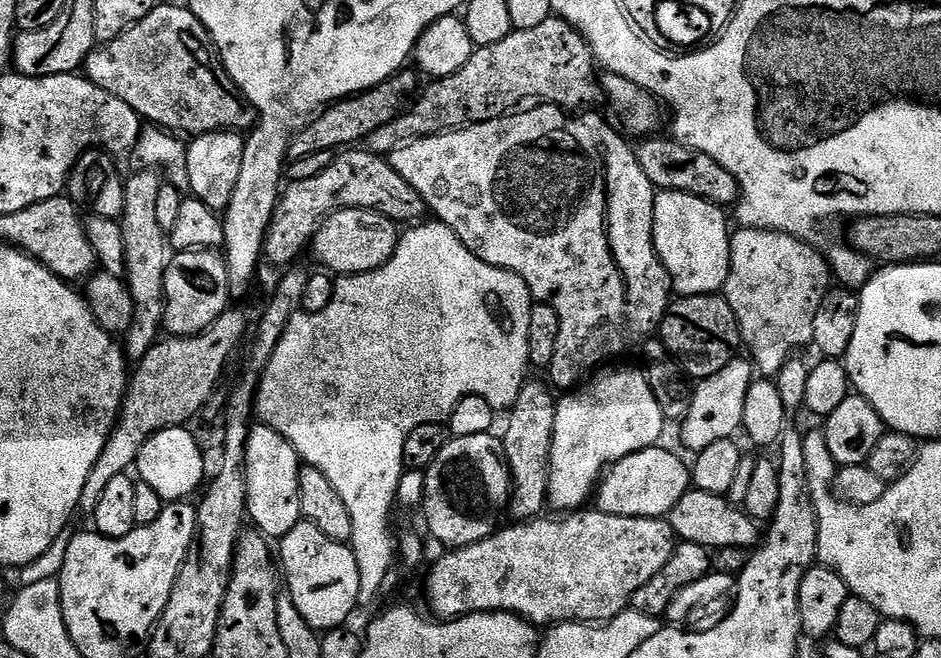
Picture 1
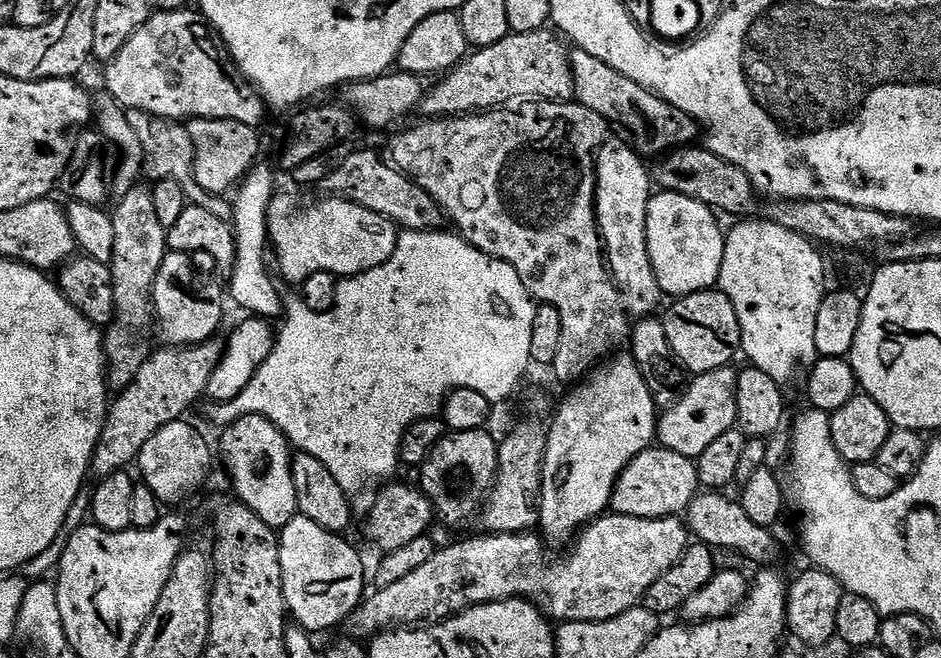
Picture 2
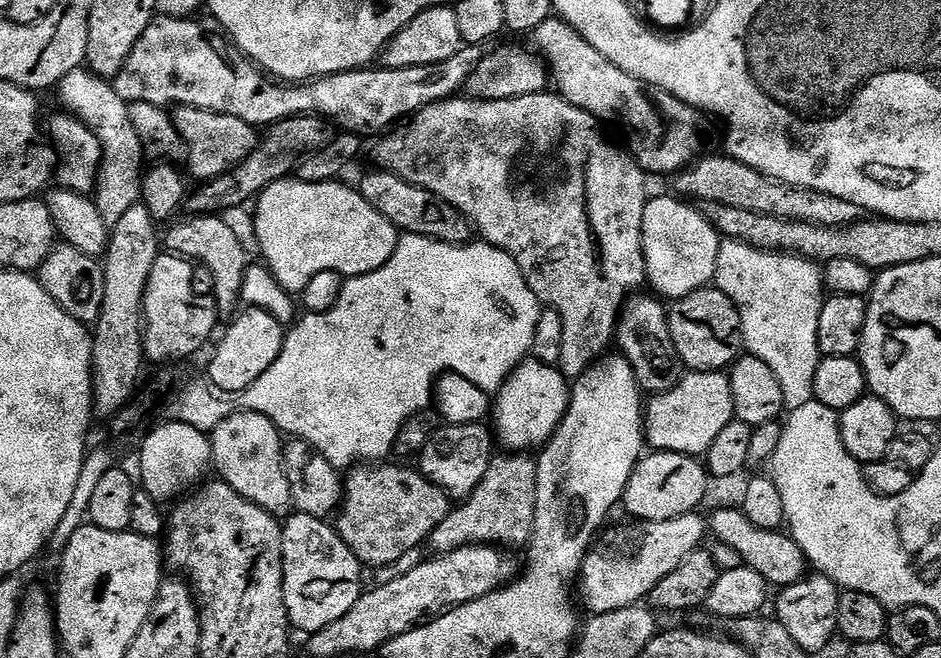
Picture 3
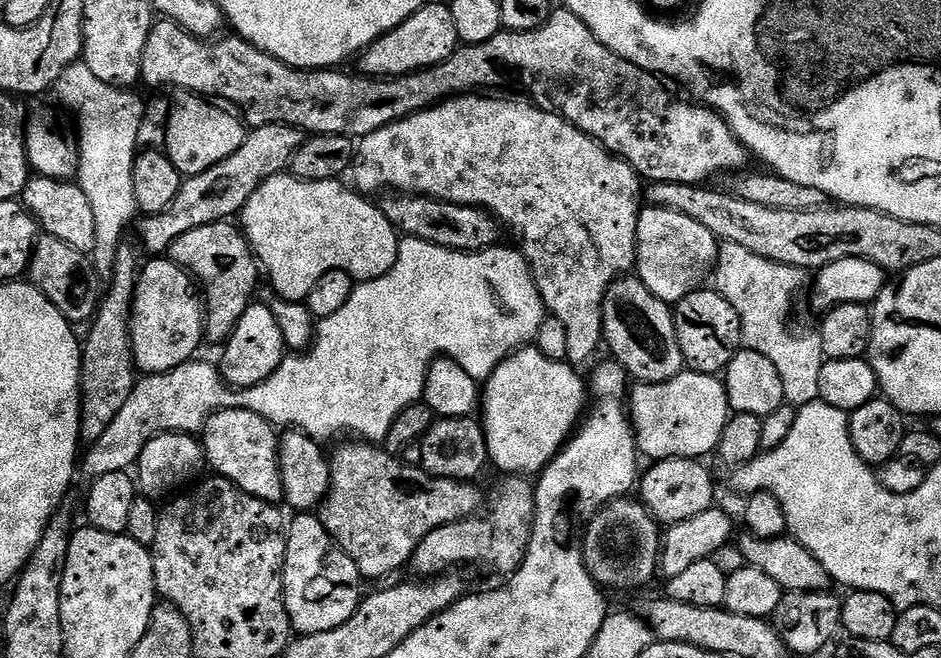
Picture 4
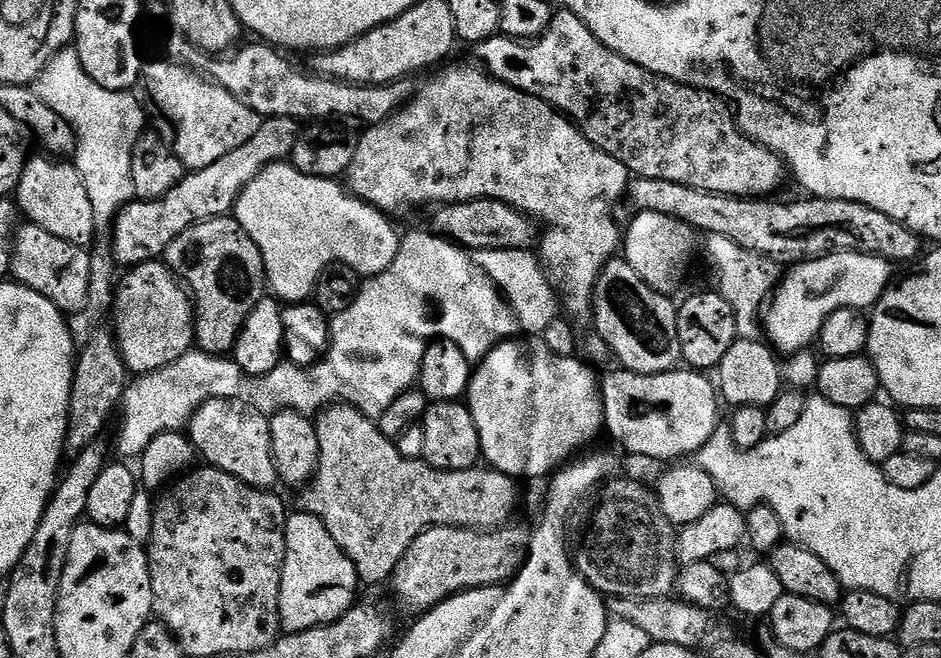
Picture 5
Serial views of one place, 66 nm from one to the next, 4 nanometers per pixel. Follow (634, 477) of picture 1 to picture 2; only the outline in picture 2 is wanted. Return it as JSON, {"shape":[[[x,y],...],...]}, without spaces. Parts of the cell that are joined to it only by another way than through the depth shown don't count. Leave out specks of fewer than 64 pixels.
{"shape":[[[653,446],[635,456],[624,467],[616,480],[610,508],[617,516],[651,520],[667,516],[679,517],[687,513],[690,502],[700,491],[700,479],[693,457],[674,454],[674,450],[663,446]]]}

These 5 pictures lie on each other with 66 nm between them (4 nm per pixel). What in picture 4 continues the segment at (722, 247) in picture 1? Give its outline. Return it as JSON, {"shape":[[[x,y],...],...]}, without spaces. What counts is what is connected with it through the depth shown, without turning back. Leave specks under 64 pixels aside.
{"shape":[[[648,206],[641,211],[634,272],[654,298],[662,298],[662,302],[675,306],[692,292],[701,291],[703,284],[700,283],[713,275],[719,255],[720,244],[716,236],[710,234],[702,222],[694,222],[694,218],[686,218],[686,214],[665,208]]]}

